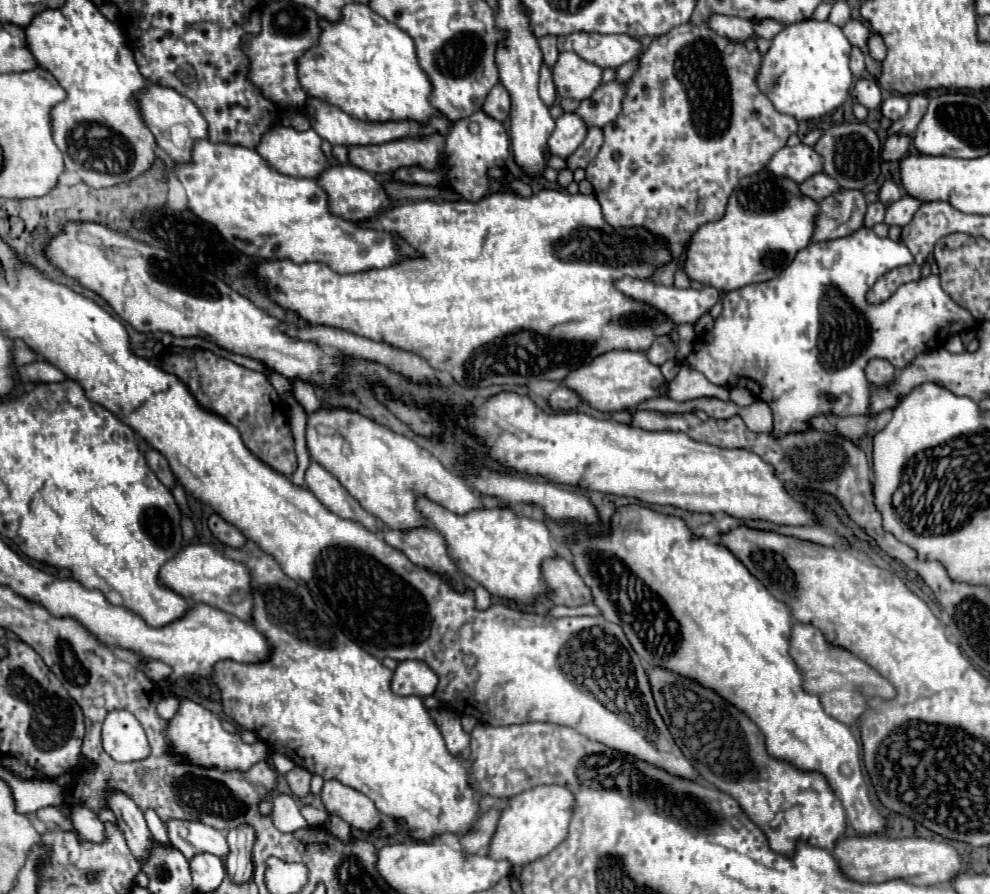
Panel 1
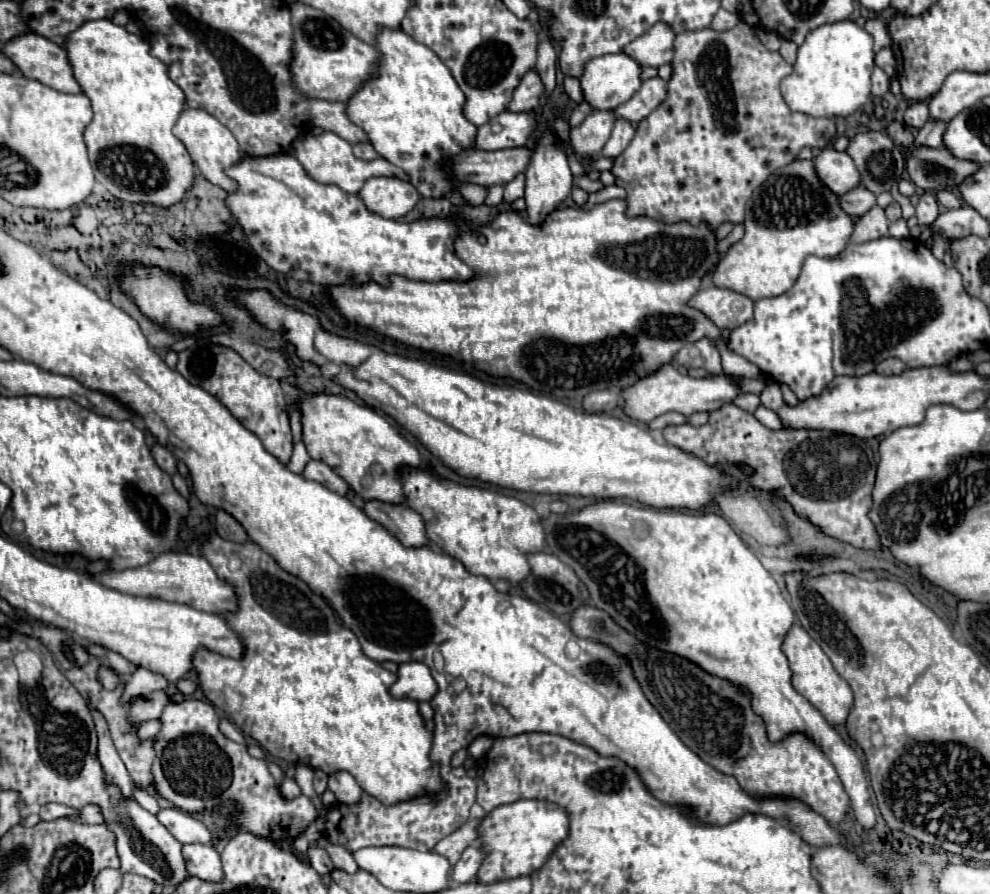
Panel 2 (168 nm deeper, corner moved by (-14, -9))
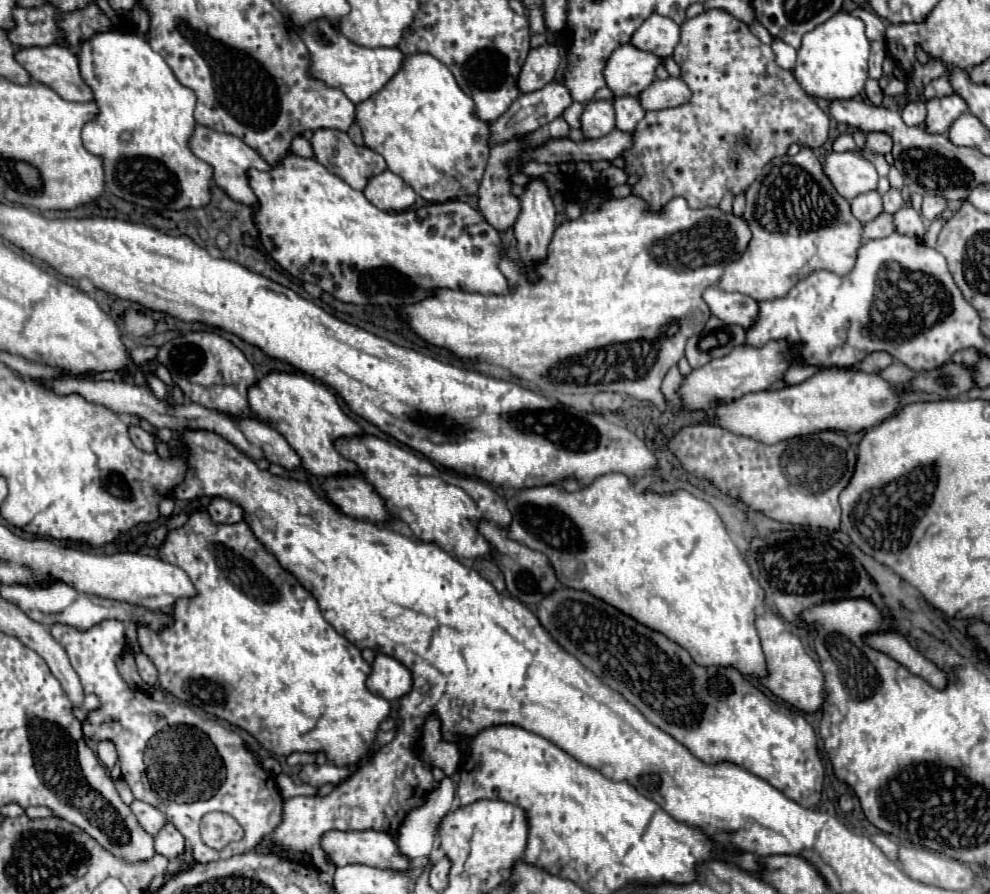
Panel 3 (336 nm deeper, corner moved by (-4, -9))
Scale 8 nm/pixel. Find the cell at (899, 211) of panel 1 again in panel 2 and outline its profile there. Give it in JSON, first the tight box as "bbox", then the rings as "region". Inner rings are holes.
{"bbox":[916,193,940,227],"region":[[[922,193],[920,197],[920,203],[916,205],[916,217],[918,217],[918,225],[926,227],[930,223],[934,223],[940,215],[940,205],[936,201],[934,195],[930,193]]]}

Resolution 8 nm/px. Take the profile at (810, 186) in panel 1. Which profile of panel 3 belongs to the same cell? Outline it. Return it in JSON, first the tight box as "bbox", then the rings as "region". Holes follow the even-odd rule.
{"bbox":[850,191,882,223],"region":[[[876,191],[860,193],[858,197],[854,197],[850,201],[850,205],[852,205],[852,215],[860,223],[866,223],[866,221],[870,221],[882,213],[882,197]]]}

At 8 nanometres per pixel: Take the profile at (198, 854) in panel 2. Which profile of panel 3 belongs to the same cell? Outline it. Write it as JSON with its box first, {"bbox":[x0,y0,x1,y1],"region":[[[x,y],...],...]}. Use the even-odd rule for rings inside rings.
{"bbox":[154,823,186,861],"region":[[[170,823],[154,837],[154,841],[156,841],[156,853],[164,855],[170,861],[182,859],[182,853],[186,853],[186,841],[182,833]]]}

